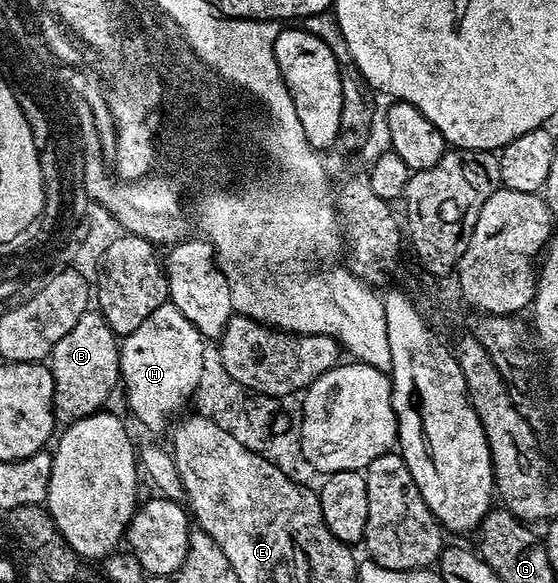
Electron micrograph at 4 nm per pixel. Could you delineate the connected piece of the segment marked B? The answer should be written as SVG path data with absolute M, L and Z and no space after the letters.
M98 310L86 311L80 322L56 342L48 357L48 367L54 379L54 419L59 425L75 424L80 418L103 411L111 403L111 396L120 384L119 347L119 337Z

